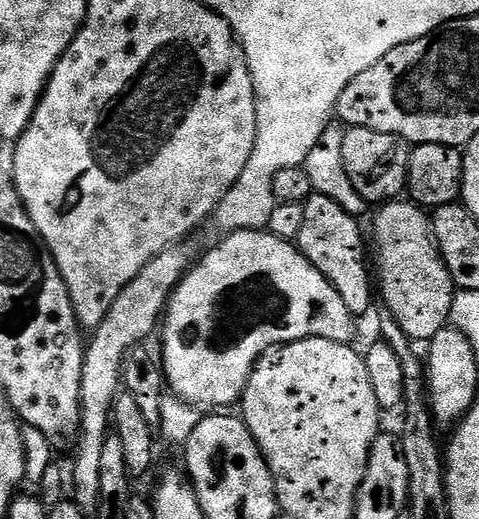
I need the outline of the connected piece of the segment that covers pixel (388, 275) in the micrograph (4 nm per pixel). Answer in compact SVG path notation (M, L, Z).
M392 200L386 204L380 205L378 207L379 215L375 218L375 250L373 246L373 254L379 257L379 274L377 270L377 286L383 289L383 302L385 305L386 313L392 314L397 320L397 324L406 332L407 337L411 339L412 343L422 344L430 343L433 336L437 336L437 332L441 332L449 325L451 321L451 309L453 308L453 300L455 299L457 293L457 287L455 281L451 278L450 272L447 270L447 266L443 263L443 258L439 255L439 247L436 246L433 237L433 222L430 217L427 218L422 209L416 203L410 200Z

